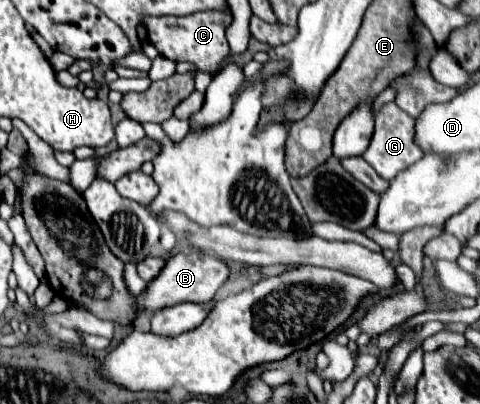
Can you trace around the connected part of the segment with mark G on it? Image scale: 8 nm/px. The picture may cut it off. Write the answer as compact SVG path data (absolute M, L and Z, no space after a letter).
M395 102L385 104L379 114L377 114L377 122L375 122L375 132L371 138L369 148L365 150L363 158L377 170L377 174L385 180L393 180L401 170L405 170L407 166L411 166L413 162L423 158L423 150L417 146L415 142L415 118L411 118L409 114L405 114L403 110L397 108Z

